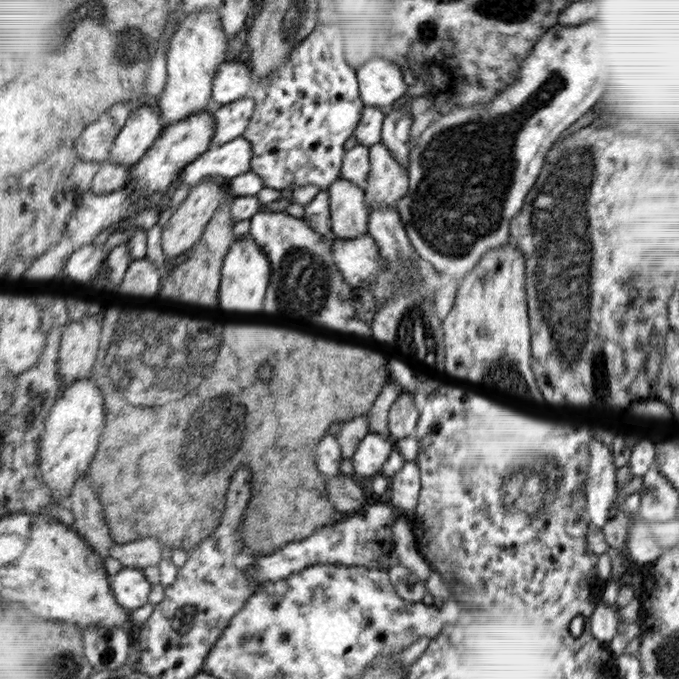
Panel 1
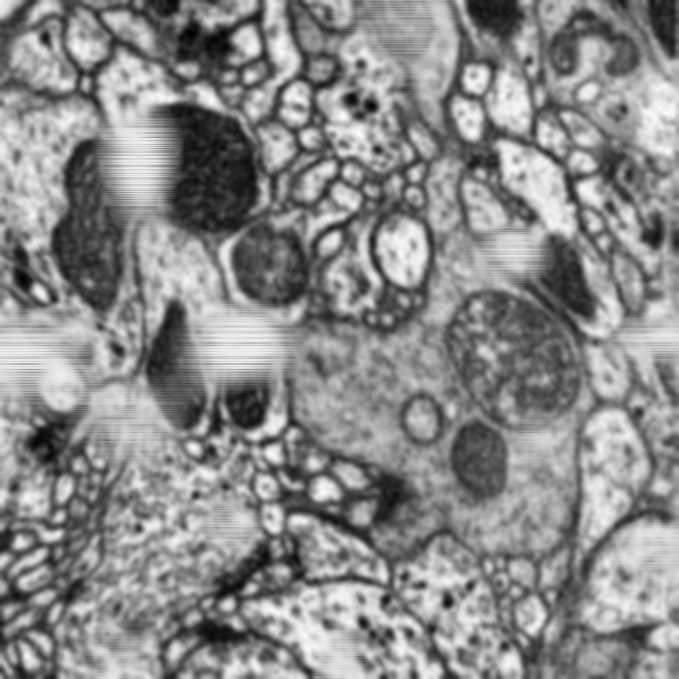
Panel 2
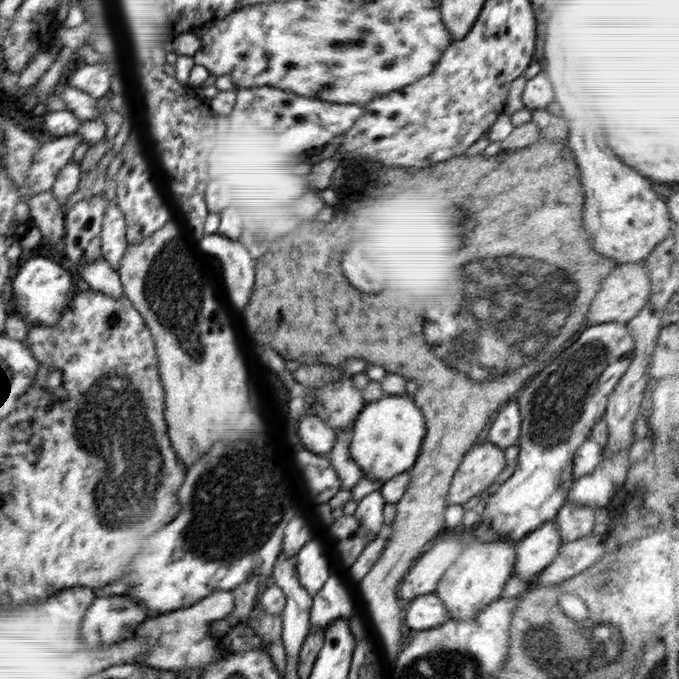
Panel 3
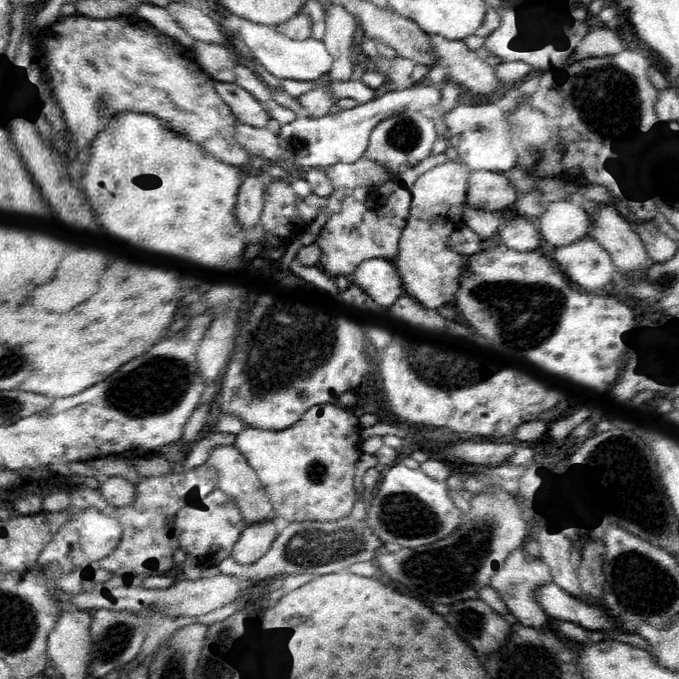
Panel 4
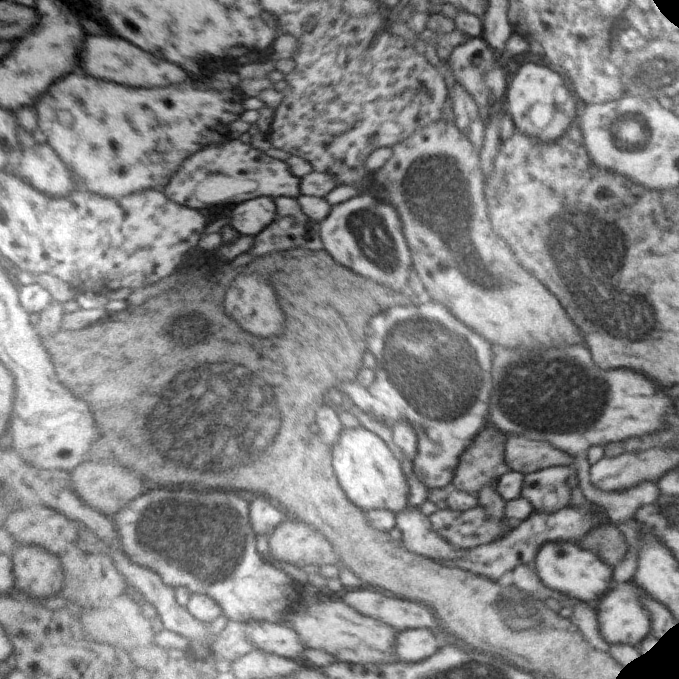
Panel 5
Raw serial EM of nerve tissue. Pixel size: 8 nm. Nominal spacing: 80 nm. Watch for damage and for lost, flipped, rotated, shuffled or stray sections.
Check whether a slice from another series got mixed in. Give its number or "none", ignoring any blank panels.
4

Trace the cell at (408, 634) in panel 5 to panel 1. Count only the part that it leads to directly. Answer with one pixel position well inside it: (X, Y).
(232, 81)

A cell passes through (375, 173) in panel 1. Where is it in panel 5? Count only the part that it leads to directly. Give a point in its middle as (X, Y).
(524, 456)

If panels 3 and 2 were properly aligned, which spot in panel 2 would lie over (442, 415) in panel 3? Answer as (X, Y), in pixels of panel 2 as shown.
(446, 264)

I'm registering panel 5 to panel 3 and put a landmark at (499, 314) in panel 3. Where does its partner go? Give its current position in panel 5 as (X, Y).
(215, 417)

